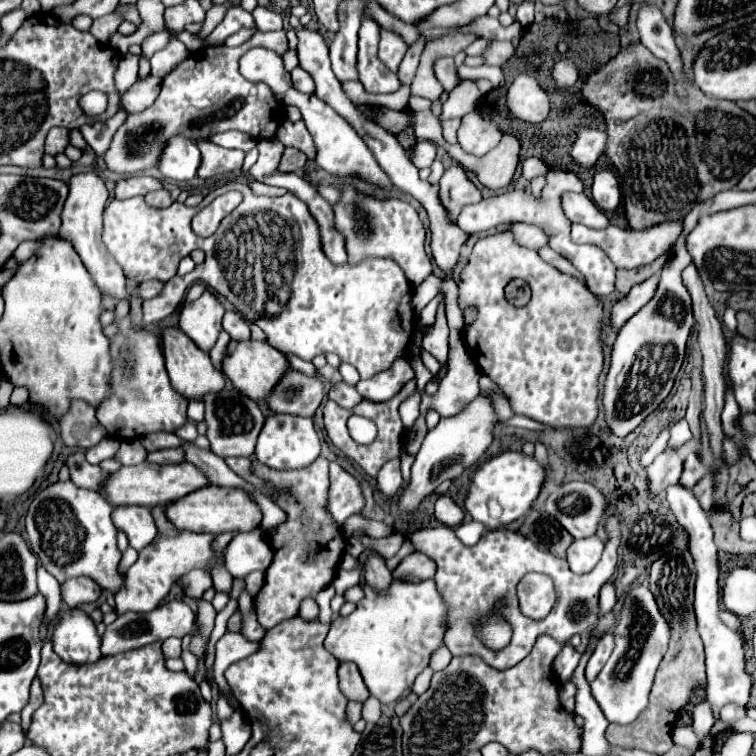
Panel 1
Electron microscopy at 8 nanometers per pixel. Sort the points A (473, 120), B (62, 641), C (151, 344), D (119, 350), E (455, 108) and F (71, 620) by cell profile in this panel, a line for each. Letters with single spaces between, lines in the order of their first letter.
A
B F
C D
E

